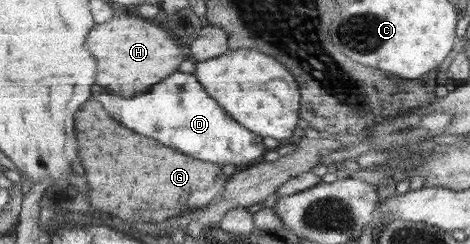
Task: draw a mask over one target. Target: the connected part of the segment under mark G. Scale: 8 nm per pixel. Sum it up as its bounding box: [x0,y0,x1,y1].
[76,99,230,223]

